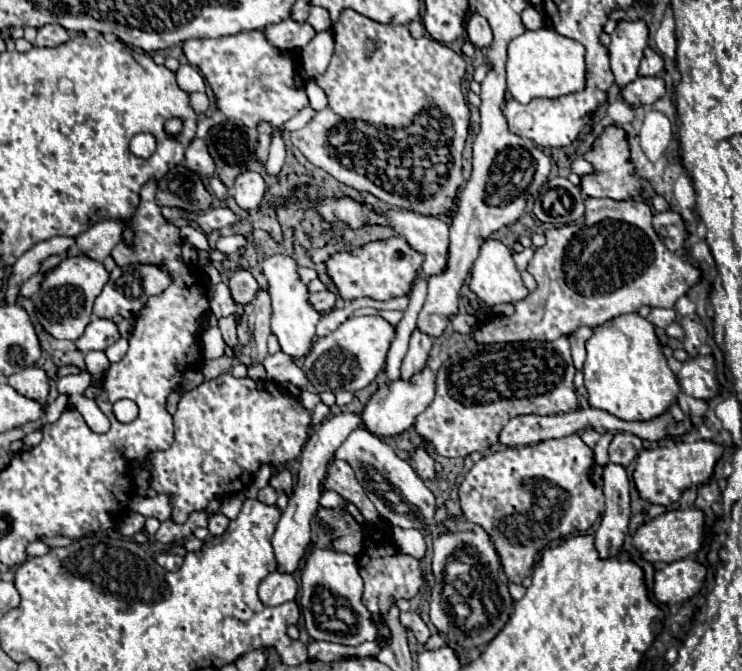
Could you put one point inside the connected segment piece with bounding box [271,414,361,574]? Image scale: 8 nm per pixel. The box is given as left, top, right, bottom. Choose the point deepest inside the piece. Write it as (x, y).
(291, 538)

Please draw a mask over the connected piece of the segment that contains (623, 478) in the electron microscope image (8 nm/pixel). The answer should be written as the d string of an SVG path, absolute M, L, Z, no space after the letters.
M607 464L603 470L605 512L595 532L595 550L601 558L615 558L623 552L625 530L629 526L629 480L621 466Z

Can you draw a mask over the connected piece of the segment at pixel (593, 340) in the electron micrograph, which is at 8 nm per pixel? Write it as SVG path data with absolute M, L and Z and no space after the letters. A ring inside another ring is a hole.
M623 314L595 328L593 336L587 340L583 374L589 404L627 422L661 416L675 404L679 394L677 378L667 366L653 324L637 314Z

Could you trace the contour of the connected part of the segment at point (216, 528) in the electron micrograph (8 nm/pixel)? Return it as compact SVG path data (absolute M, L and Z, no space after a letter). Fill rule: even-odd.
M213 514L211 518L209 518L209 532L211 532L211 536L219 536L219 534L223 534L225 530L227 530L227 526L229 526L229 518L227 516L223 516L223 514Z

